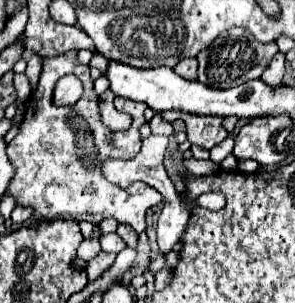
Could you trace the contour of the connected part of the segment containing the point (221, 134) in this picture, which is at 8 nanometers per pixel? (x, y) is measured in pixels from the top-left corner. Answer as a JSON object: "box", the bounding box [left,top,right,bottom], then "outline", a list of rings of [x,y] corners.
{"box":[160,111,228,149],"outline":[[[164,111],[160,113],[166,121],[182,119],[186,123],[186,135],[192,145],[200,145],[204,149],[212,149],[220,141],[228,137],[228,131],[220,127],[222,117],[218,115],[190,115],[184,111]]]}

